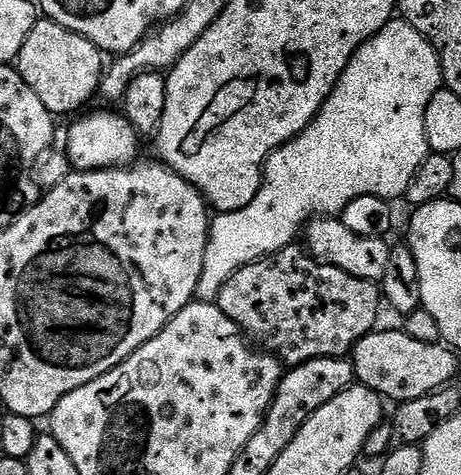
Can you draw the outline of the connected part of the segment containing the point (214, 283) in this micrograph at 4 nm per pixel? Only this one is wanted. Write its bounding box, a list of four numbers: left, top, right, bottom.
[196,17,443,302]

